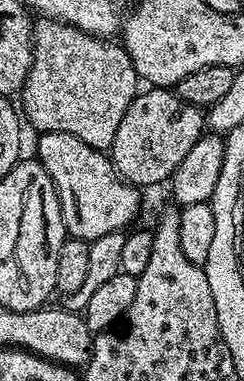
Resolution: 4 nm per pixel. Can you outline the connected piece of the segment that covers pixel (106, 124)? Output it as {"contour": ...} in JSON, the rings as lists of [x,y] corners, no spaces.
{"contour":[[[41,19],[33,26],[33,62],[19,94],[19,109],[24,120],[37,128],[38,134],[66,133],[83,139],[91,147],[109,151],[123,115],[139,94],[139,78],[133,60],[124,44],[113,39],[92,37],[75,25],[62,21]]]}

